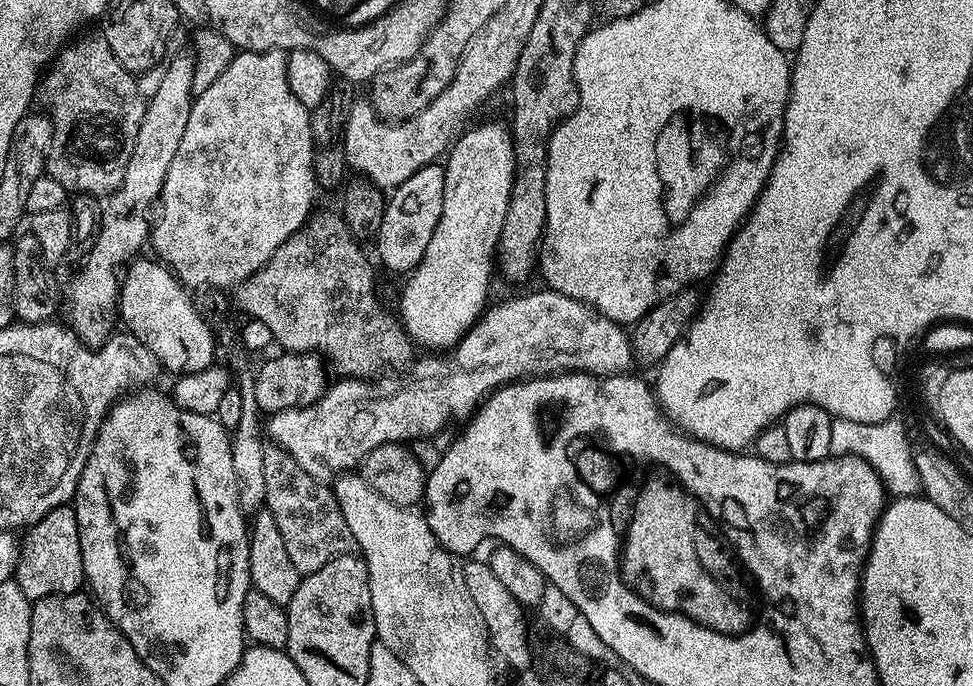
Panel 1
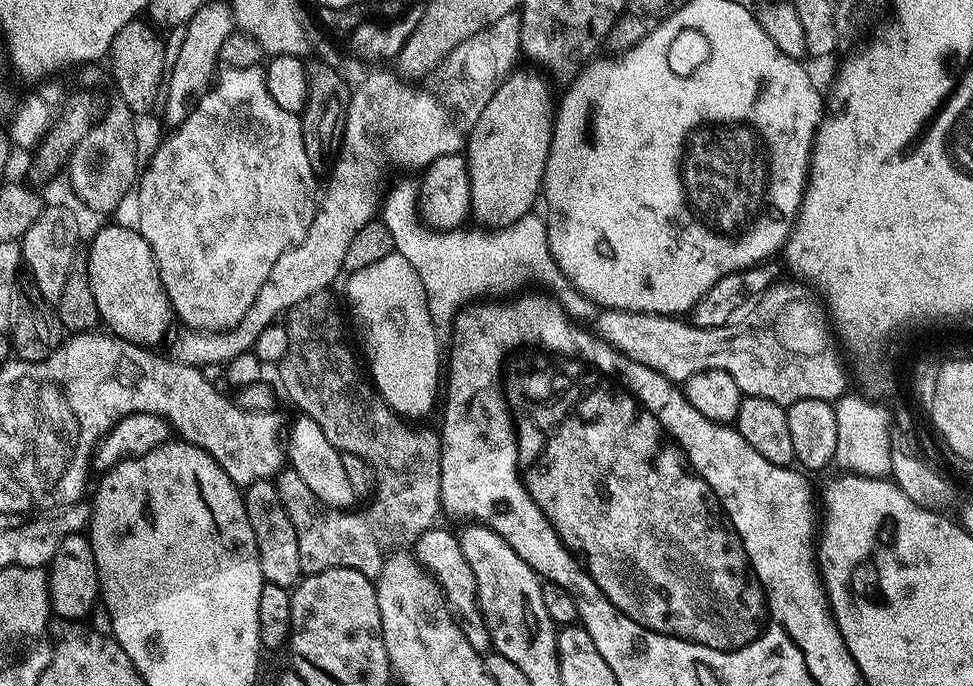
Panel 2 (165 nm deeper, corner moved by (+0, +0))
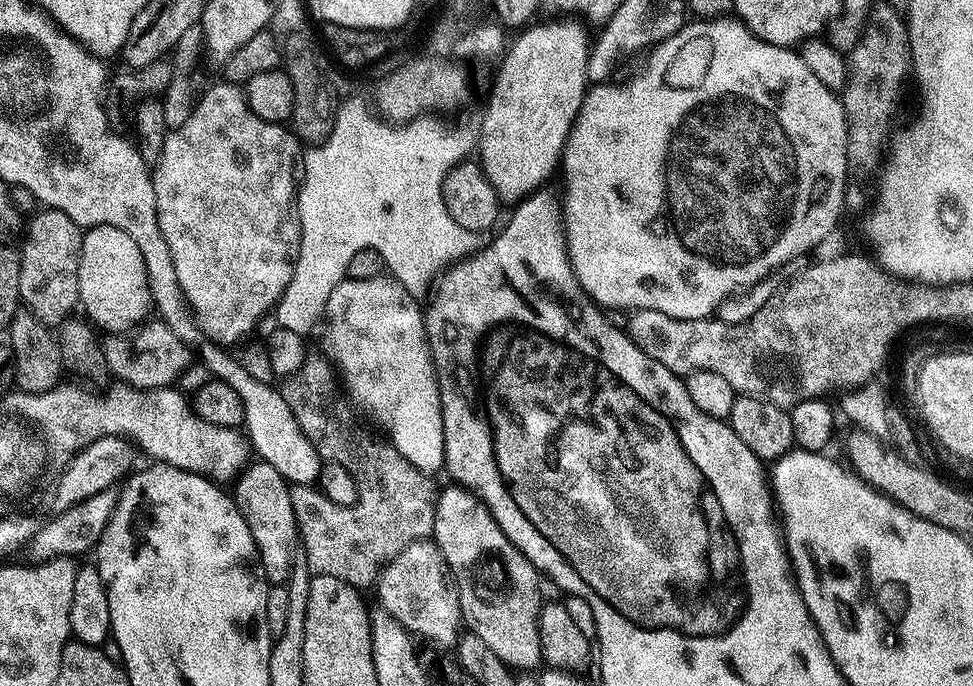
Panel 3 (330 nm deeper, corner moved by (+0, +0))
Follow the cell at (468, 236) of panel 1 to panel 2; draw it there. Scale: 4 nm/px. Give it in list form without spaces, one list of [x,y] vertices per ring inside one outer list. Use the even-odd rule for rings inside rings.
[[[520,70],[513,71],[512,75],[502,82],[502,86],[498,86],[494,98],[486,102],[486,110],[478,114],[478,122],[474,122],[474,130],[468,135],[466,159],[470,180],[471,219],[476,219],[480,223],[477,225],[485,229],[495,230],[508,228],[526,213],[533,211],[544,187],[544,171],[551,145],[550,108],[548,112],[539,82],[532,76],[523,76]]]

